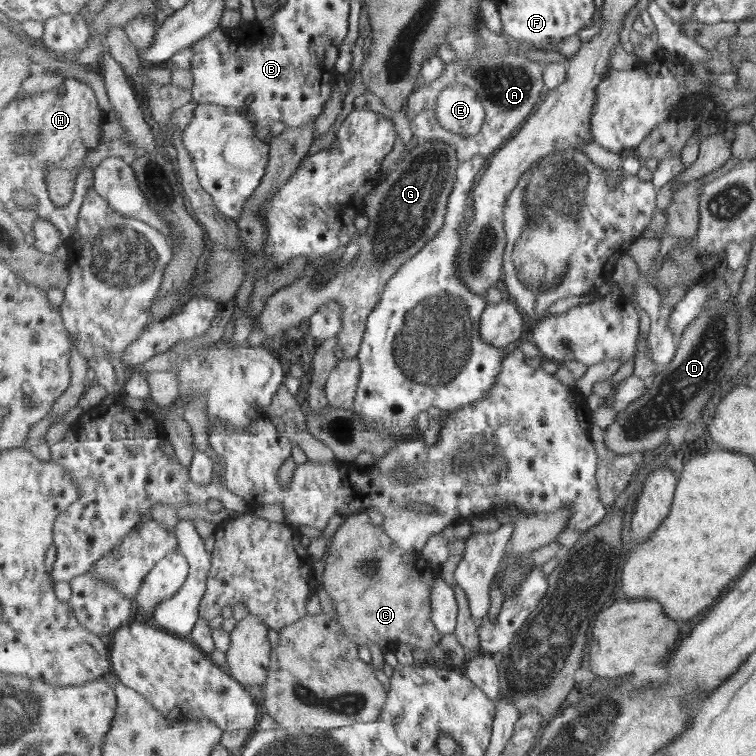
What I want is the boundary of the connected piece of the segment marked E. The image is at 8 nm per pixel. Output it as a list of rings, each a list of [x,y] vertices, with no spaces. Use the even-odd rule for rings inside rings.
[[[453,84],[438,98],[437,118],[450,132],[465,137],[477,136],[486,121],[486,108],[477,91]]]

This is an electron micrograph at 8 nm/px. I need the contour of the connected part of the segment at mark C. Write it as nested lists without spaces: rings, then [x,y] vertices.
[[[359,513],[356,515],[349,515],[339,529],[336,531],[335,536],[330,539],[328,543],[327,554],[325,555],[327,565],[325,565],[325,572],[323,577],[323,584],[326,592],[330,595],[333,600],[333,608],[337,612],[337,617],[335,617],[350,634],[350,637],[361,646],[363,642],[378,643],[381,640],[386,640],[386,642],[403,642],[409,644],[409,648],[419,647],[422,650],[431,650],[434,646],[438,645],[441,640],[442,633],[436,627],[436,624],[432,621],[432,586],[434,580],[441,576],[441,564],[435,563],[425,559],[422,554],[417,554],[417,552],[407,552],[401,547],[395,544],[393,538],[386,533],[386,530],[382,525],[376,525],[369,514]]]

